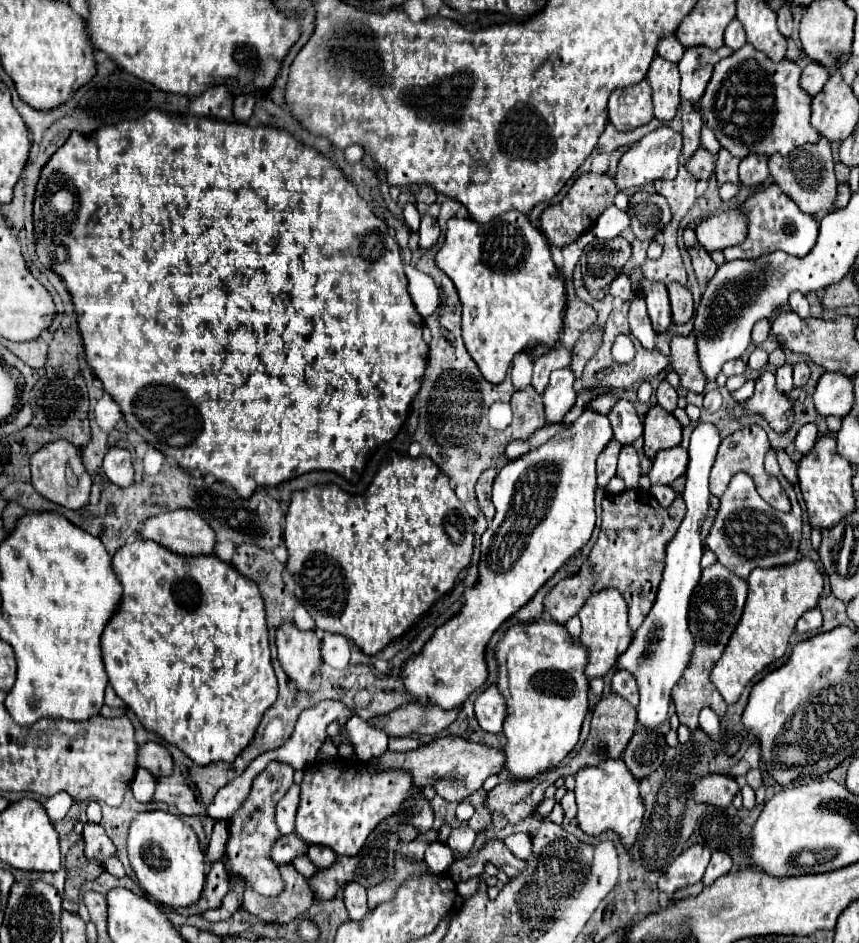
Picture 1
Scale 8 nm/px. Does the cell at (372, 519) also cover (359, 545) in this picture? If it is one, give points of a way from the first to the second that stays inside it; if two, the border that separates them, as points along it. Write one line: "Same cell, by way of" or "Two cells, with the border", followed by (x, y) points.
Same cell, by way of (364, 531)

